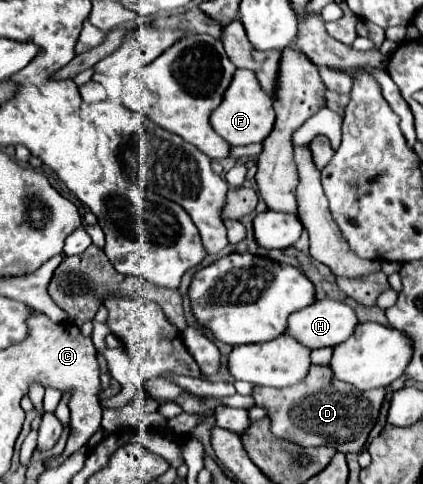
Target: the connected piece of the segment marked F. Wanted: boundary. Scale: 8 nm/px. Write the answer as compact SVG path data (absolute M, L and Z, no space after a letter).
M237 69L233 81L225 93L223 103L211 115L211 125L213 125L215 133L219 133L229 145L261 143L271 133L273 123L275 123L273 99L261 89L253 71Z

